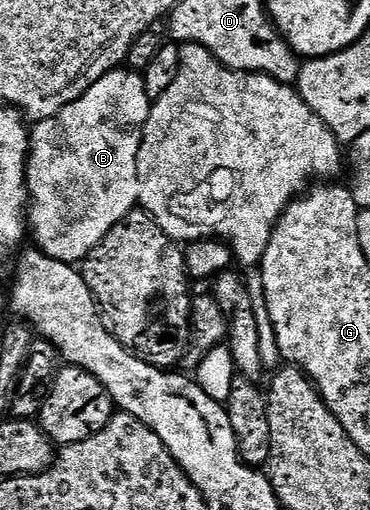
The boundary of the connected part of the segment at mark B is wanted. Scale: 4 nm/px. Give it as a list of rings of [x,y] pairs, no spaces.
[[[130,68],[111,70],[103,79],[97,80],[91,88],[83,90],[80,95],[80,98],[72,97],[67,105],[62,106],[53,116],[34,123],[33,129],[29,134],[29,149],[27,151],[27,197],[29,199],[27,221],[29,223],[30,237],[32,239],[35,237],[34,245],[38,247],[38,249],[50,257],[70,264],[79,264],[82,263],[84,258],[88,258],[93,252],[93,248],[97,248],[103,243],[108,232],[111,231],[113,227],[120,225],[120,223],[134,211],[131,209],[137,206],[139,202],[137,156],[139,155],[141,144],[143,143],[143,129],[149,120],[149,112],[151,111],[153,101],[147,94],[142,73]]]

